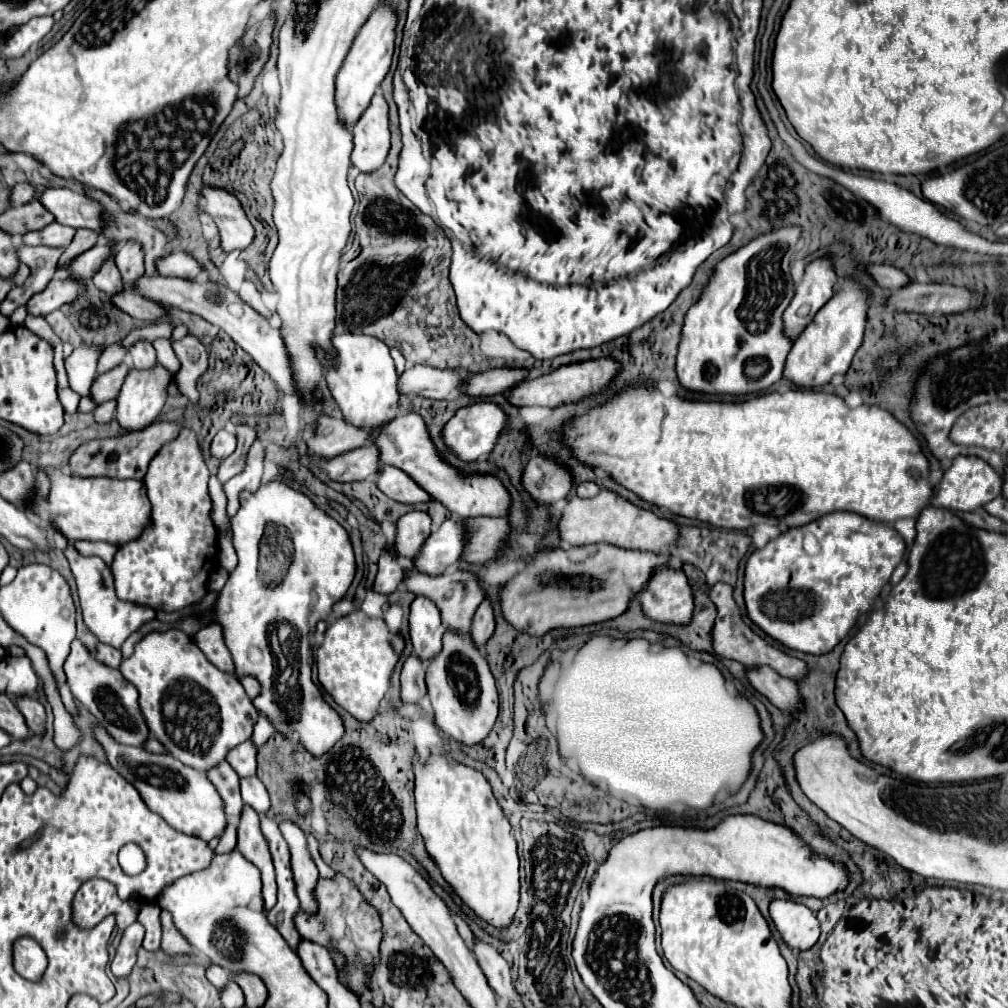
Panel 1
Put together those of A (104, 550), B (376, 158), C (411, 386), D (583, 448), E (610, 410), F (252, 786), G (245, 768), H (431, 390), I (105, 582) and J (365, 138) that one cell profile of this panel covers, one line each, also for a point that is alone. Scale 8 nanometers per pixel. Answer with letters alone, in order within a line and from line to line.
A
B J
C H
D E
F
G
I

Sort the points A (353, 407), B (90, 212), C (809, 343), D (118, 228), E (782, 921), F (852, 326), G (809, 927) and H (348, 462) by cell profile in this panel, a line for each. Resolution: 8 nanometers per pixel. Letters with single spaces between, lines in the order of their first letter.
A
B
C F
D
E G
H

